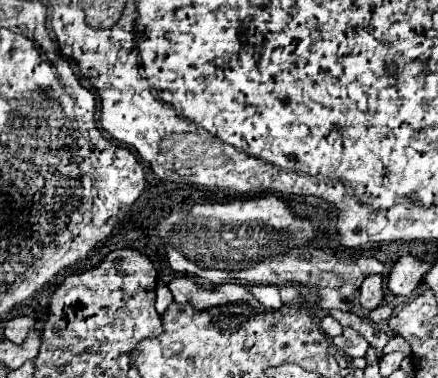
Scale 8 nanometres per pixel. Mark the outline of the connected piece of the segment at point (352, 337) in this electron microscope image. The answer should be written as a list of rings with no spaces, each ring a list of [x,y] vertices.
[[[350,327],[344,328],[343,334],[340,336],[338,341],[337,337],[334,337],[333,344],[337,346],[337,349],[339,349],[341,353],[345,353],[345,355],[351,357],[351,359],[364,357],[366,355],[369,344],[357,331]]]

